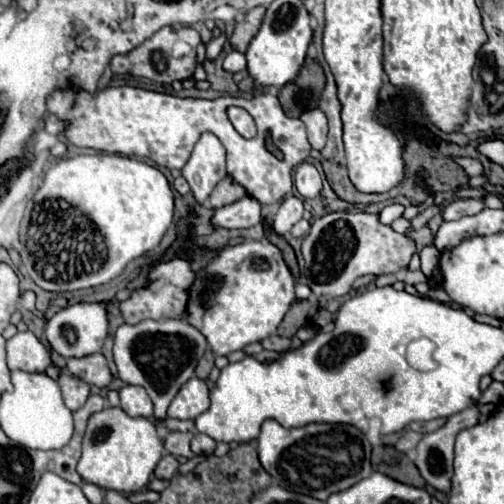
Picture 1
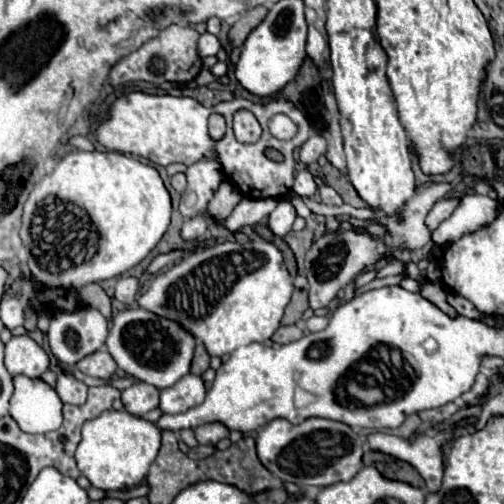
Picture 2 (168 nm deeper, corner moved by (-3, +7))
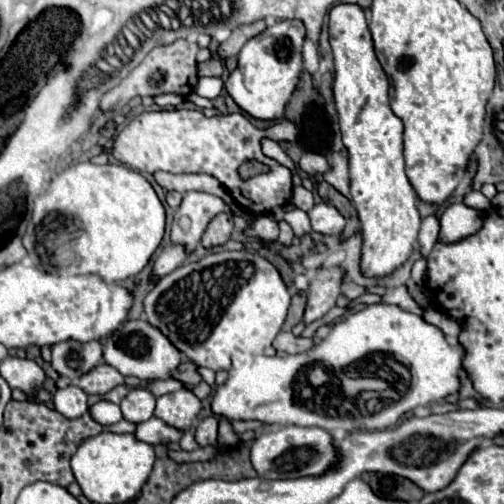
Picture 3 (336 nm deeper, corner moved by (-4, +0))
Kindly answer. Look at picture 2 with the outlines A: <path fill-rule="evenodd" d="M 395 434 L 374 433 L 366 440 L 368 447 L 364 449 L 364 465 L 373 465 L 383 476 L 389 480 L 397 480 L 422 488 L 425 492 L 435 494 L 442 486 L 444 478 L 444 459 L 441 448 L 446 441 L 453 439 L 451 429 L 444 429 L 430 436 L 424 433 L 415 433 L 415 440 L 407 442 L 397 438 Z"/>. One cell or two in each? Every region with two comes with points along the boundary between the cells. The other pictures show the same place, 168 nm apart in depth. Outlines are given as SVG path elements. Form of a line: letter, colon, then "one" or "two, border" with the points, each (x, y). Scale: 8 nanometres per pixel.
A: two, border (367, 447), (388, 453), (410, 463), (424, 481), (425, 489)

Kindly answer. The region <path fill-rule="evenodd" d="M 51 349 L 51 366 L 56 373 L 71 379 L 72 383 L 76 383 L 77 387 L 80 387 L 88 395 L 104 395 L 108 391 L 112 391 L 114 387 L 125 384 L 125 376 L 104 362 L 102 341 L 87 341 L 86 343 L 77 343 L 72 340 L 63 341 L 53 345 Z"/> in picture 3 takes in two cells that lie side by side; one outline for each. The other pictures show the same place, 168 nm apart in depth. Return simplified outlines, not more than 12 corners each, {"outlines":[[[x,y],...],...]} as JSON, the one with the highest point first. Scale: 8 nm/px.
{"outlines":[[[63,341],[51,366],[72,383],[104,362],[102,341]],[[102,362],[76,384],[99,396],[124,385],[120,371]]]}

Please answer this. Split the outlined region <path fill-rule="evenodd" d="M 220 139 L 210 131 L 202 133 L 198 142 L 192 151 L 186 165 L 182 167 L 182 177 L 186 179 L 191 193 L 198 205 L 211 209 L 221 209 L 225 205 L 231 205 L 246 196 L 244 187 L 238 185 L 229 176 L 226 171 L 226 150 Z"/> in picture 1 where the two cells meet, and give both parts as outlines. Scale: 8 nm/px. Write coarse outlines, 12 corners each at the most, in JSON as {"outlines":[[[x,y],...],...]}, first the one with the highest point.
{"outlines":[[[202,133],[186,165],[198,205],[206,207],[227,177],[226,150]],[[227,176],[213,189],[207,206],[221,209],[243,199],[244,187]]]}

